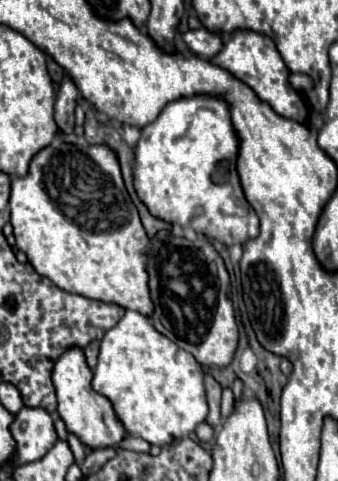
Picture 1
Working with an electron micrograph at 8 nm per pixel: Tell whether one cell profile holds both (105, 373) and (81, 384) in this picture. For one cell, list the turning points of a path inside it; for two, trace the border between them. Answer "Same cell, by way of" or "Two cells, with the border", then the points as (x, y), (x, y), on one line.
Two cells, with the border (93, 370), (94, 376), (91, 382), (93, 390), (102, 394), (111, 402), (115, 416), (117, 416), (118, 421), (121, 421), (128, 435)

